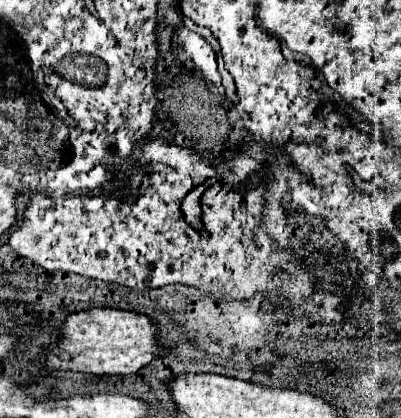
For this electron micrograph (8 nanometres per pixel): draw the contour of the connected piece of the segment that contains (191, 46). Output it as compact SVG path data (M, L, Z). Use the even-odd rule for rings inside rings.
M185 26L179 30L179 38L183 42L184 49L190 58L195 62L195 68L203 74L205 80L213 82L219 90L224 90L219 78L217 69L217 52L211 46L211 42L191 30L187 30Z

